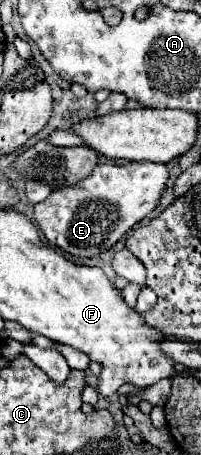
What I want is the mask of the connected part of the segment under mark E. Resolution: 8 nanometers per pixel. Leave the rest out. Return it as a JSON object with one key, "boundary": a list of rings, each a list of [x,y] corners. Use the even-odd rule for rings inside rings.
{"boundary":[[[157,162],[97,164],[77,186],[65,186],[35,204],[35,220],[45,238],[63,252],[79,258],[93,258],[109,250],[139,220],[143,220],[163,198],[169,170]]]}

